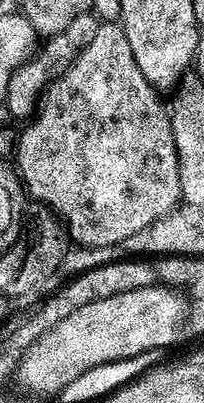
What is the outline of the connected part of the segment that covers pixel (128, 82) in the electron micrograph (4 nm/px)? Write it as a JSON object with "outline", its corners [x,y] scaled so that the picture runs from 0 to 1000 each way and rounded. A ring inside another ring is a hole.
{"outline":[[[574,52],[515,55],[485,62],[471,89],[441,104],[417,107],[377,127],[363,159],[319,191],[279,194],[255,203],[201,251],[176,290],[142,305],[127,325],[103,325],[78,352],[78,419],[103,439],[118,469],[152,494],[167,491],[211,514],[240,516],[279,531],[333,568],[348,593],[387,610],[510,615],[515,610],[593,613],[627,586],[676,576],[686,566],[716,566],[745,546],[804,536],[824,524],[877,509],[892,469],[882,467],[882,417],[863,387],[863,357],[833,315],[833,285],[824,263],[789,253],[779,226],[755,221],[725,199],[706,199],[706,179],[686,179],[686,159],[667,159],[667,139],[647,139],[647,109],[627,109],[627,89],[603,79]]]}

